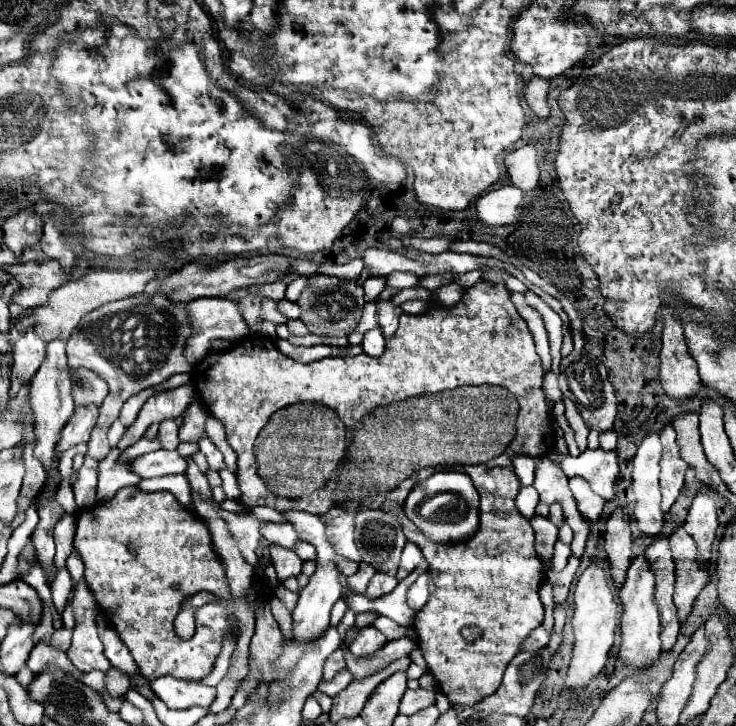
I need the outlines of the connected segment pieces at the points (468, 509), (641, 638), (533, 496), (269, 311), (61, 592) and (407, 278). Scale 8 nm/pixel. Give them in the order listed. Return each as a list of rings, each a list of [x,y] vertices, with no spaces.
[[[438,471],[422,485],[410,491],[408,499],[402,505],[402,513],[410,521],[414,521],[422,529],[422,533],[432,541],[450,543],[450,541],[464,541],[474,535],[478,527],[478,505],[480,505],[478,491],[464,473]]]
[[[638,561],[628,569],[626,581],[618,593],[624,613],[620,619],[620,629],[622,629],[622,645],[620,645],[620,657],[634,667],[646,667],[652,661],[656,661],[658,653],[662,651],[660,647],[660,615],[658,607],[654,603],[654,589],[656,589],[656,575],[650,569],[648,563]]]
[[[520,487],[520,493],[516,497],[516,509],[530,519],[534,515],[534,509],[538,505],[538,491],[534,487]]]
[[[264,299],[262,301],[262,319],[266,319],[266,321],[272,321],[272,323],[276,323],[276,325],[286,325],[288,323],[288,319],[284,317],[284,315],[280,315],[280,311],[278,311],[278,307],[276,307],[276,301],[272,301],[272,299]]]
[[[66,569],[58,571],[58,577],[56,581],[52,583],[52,601],[56,611],[62,613],[66,606],[66,599],[68,599],[68,593],[72,589],[72,581],[70,581],[70,573]]]
[[[394,273],[386,277],[386,289],[406,289],[408,285],[418,285],[414,273]]]

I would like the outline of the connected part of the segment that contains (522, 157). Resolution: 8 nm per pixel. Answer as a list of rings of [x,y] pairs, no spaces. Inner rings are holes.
[[[530,143],[508,153],[504,163],[506,163],[506,171],[508,171],[510,181],[524,191],[534,189],[540,181],[538,161],[540,161],[540,153],[538,153],[536,145],[530,145]]]

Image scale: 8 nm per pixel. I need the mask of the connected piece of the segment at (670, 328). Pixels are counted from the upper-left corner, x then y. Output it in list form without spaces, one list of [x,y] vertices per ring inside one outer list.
[[[672,307],[662,309],[662,349],[660,349],[660,381],[664,391],[674,399],[696,395],[702,387],[696,361],[690,357],[682,325],[672,313]]]

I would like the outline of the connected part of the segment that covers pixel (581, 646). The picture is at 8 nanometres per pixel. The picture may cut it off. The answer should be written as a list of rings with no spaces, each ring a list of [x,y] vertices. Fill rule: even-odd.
[[[611,568],[608,573],[606,569],[586,569],[576,583],[576,591],[574,591],[576,609],[572,619],[576,641],[574,641],[574,653],[572,653],[572,661],[570,661],[570,669],[566,677],[568,689],[586,687],[588,681],[602,671],[608,651],[614,643],[614,633],[616,633],[618,617],[620,617],[620,605],[612,584],[611,573]]]

